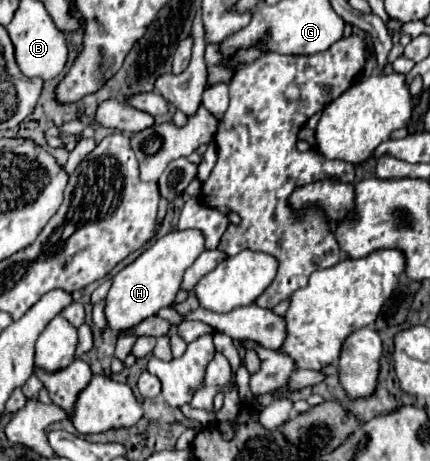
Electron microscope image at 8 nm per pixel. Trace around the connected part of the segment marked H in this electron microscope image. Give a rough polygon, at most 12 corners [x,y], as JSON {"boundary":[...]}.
{"boundary":[[172,231],[112,277],[108,327],[124,331],[172,305],[204,251]]}

